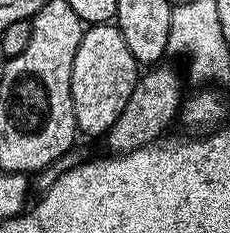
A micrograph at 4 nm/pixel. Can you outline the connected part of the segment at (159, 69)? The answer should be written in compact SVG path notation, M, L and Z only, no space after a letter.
M166 65L154 66L152 69L146 70L149 71L146 73L146 75L144 72L144 74L142 74L140 78L138 78L137 84L135 85L135 89L131 93L131 97L127 97L127 105L123 105L123 113L119 113L119 117L115 117L115 125L111 125L111 129L105 132L103 136L103 142L105 142L106 145L110 147L108 149L110 152L116 153L118 155L126 155L127 152L129 151L134 151L135 149L143 149L144 147L156 144L158 140L160 140L162 136L164 136L161 134L163 134L164 131L167 130L168 127L172 125L172 123L175 123L175 120L178 118L179 112L181 110L181 104L183 102L183 94L181 95L181 81L183 85L183 79L182 76L180 79L180 77L177 76L176 73L173 72L171 68L165 66Z

